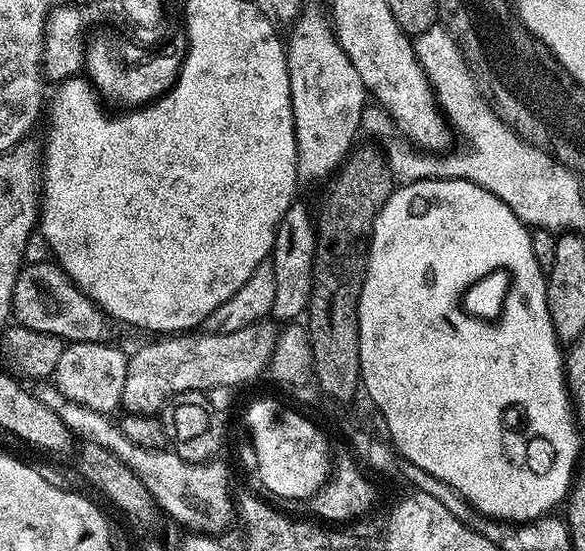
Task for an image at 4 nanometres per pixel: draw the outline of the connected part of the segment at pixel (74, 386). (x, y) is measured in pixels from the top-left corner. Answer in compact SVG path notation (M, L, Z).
M106 341L72 342L64 345L61 364L57 364L53 382L70 402L93 408L93 412L110 415L111 410L117 409L123 402L128 355L122 354L115 346L107 345Z

